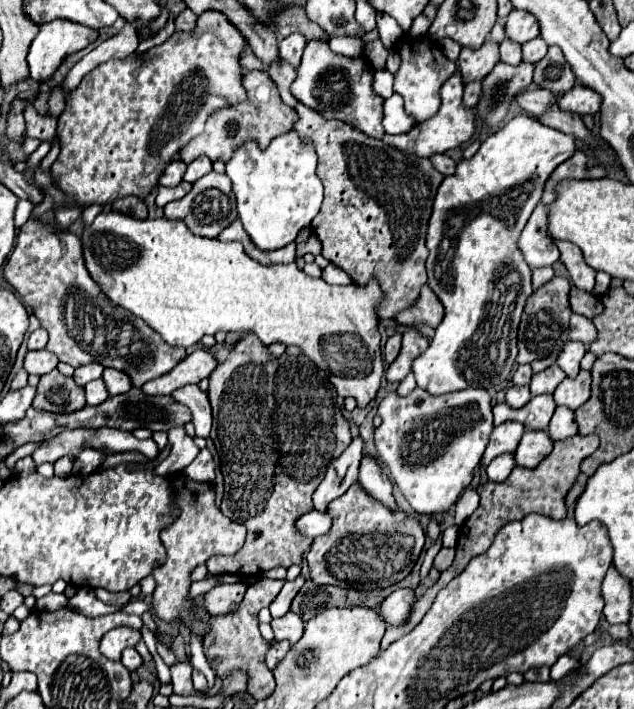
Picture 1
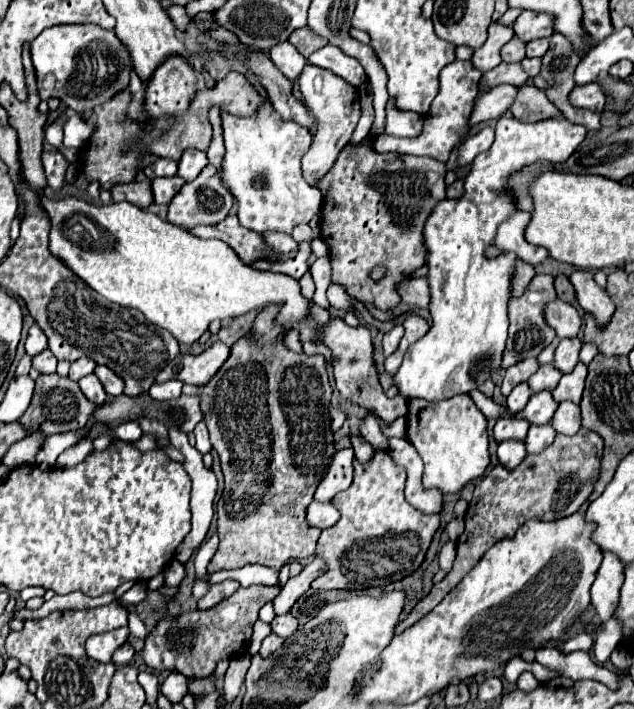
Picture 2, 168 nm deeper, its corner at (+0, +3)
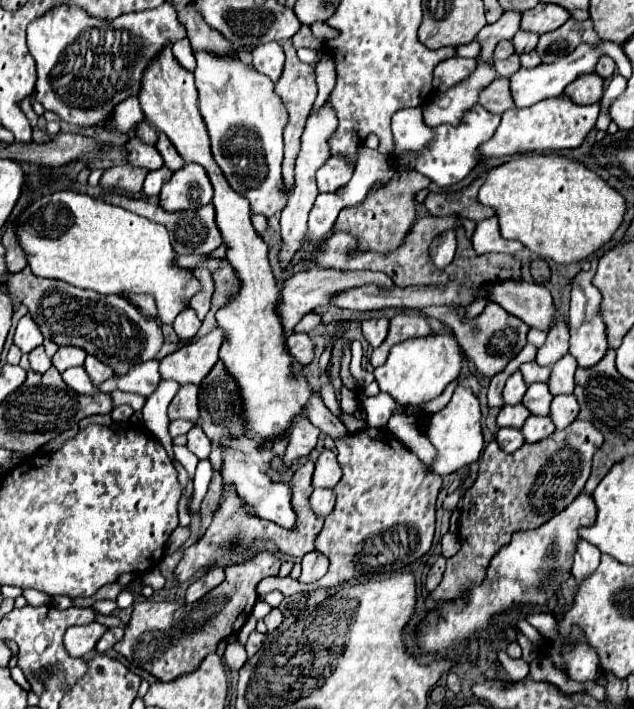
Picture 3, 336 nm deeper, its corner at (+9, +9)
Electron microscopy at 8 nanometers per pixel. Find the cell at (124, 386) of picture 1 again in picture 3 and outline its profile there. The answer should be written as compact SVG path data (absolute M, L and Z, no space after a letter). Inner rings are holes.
M87 356L83 366L85 366L93 386L101 386L101 382L105 382L105 380L109 380L113 376L113 370L109 366L105 366L103 362L99 362L97 358L93 358L93 356Z

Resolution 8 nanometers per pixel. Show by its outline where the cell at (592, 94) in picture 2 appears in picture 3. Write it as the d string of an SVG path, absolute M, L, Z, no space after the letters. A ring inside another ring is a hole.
M595 72L585 74L565 88L565 96L575 104L597 104L603 96L603 78Z

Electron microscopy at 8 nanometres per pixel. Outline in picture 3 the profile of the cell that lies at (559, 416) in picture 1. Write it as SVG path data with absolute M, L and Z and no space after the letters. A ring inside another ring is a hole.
M567 394L567 396L555 396L553 398L549 416L551 416L555 428L563 430L577 418L577 412L579 412L579 404L577 404L575 396Z

